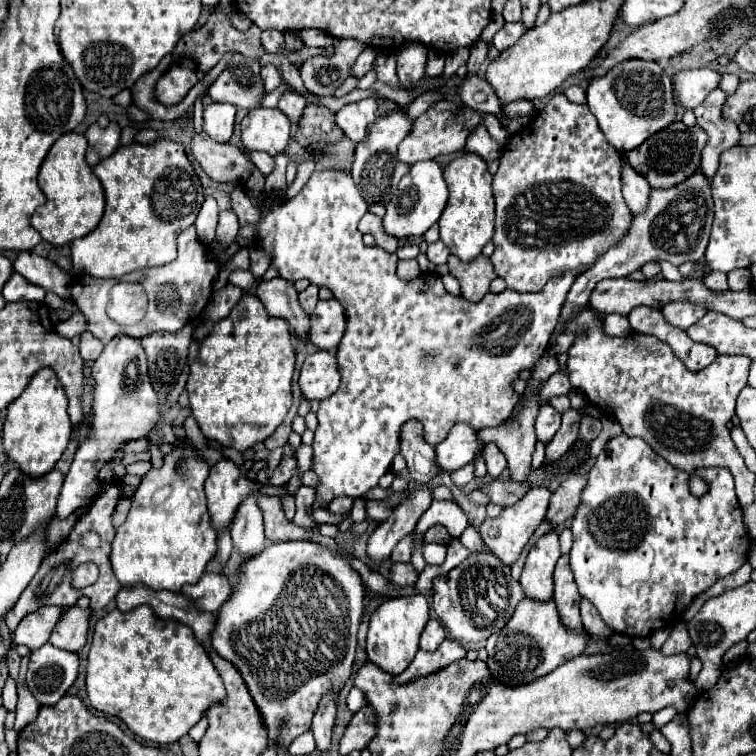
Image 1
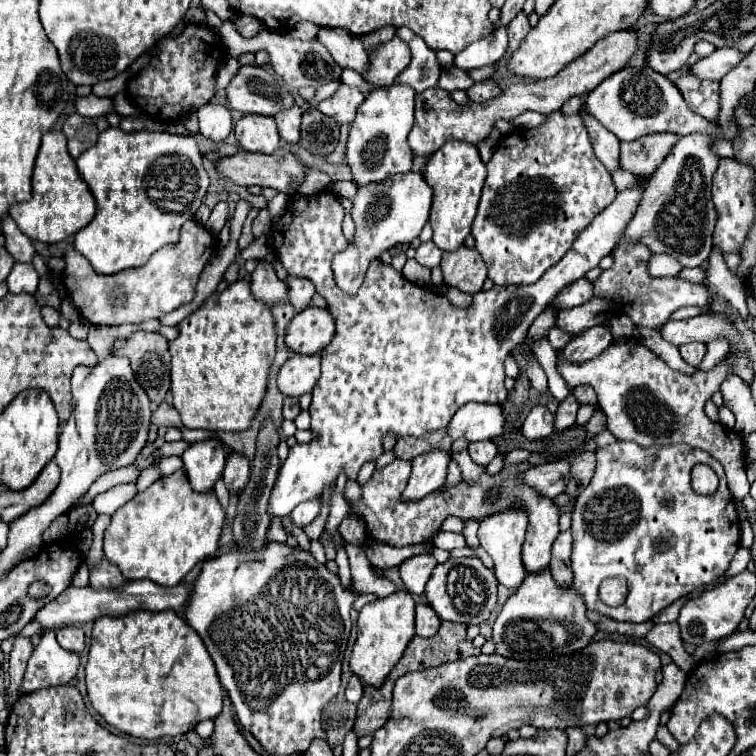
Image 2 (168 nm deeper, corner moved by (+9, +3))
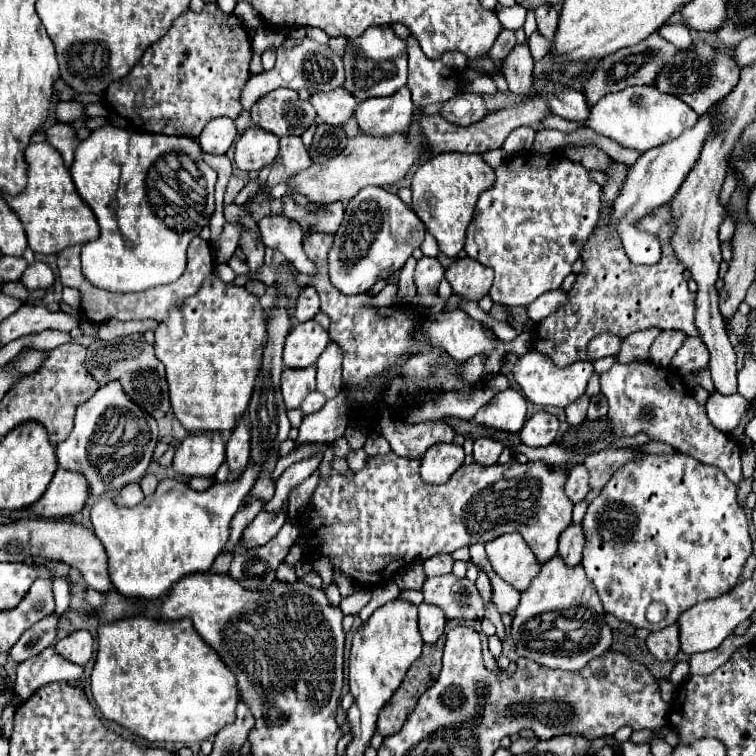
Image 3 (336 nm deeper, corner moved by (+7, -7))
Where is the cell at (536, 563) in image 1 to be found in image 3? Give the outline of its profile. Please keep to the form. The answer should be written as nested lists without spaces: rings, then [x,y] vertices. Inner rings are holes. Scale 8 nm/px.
[[[390,452],[388,456],[370,456],[368,458],[368,466],[362,470],[362,472],[356,472],[352,478],[346,478],[346,476],[342,476],[342,474],[338,474],[338,472],[332,472],[332,478],[328,480],[328,482],[320,482],[318,484],[318,488],[314,490],[314,494],[312,494],[312,498],[310,498],[310,506],[308,506],[308,510],[302,514],[302,542],[306,544],[306,554],[314,560],[314,558],[318,558],[320,554],[328,554],[330,558],[332,558],[332,564],[334,564],[334,568],[336,570],[340,570],[340,572],[344,572],[346,576],[350,576],[352,580],[356,580],[358,584],[362,584],[362,586],[376,586],[376,584],[380,584],[380,582],[384,582],[384,580],[390,580],[392,578],[392,574],[398,570],[398,568],[402,568],[402,566],[406,566],[406,564],[410,564],[410,562],[414,562],[416,558],[430,558],[430,556],[436,556],[436,554],[440,554],[440,552],[454,552],[454,550],[458,550],[458,548],[462,548],[462,546],[470,546],[470,544],[474,544],[474,542],[488,542],[488,540],[492,540],[492,538],[498,538],[498,536],[502,536],[504,532],[520,532],[522,536],[524,536],[524,540],[526,540],[526,544],[532,548],[532,552],[534,552],[534,556],[536,556],[536,560],[540,562],[540,564],[546,564],[548,560],[552,560],[554,556],[556,556],[556,544],[558,544],[558,536],[572,524],[572,502],[568,500],[568,496],[564,494],[564,490],[562,490],[562,484],[564,484],[564,478],[566,478],[566,470],[552,470],[546,462],[542,462],[542,460],[536,460],[536,462],[526,462],[526,464],[520,464],[520,462],[516,462],[514,458],[508,462],[508,464],[492,464],[492,466],[480,466],[480,464],[464,464],[462,468],[458,468],[456,470],[456,474],[446,482],[446,484],[440,484],[440,486],[428,486],[428,484],[424,484],[422,480],[420,480],[420,472],[418,472],[418,468],[420,468],[420,460],[408,460],[408,458],[402,458],[402,456],[396,456],[394,452]]]

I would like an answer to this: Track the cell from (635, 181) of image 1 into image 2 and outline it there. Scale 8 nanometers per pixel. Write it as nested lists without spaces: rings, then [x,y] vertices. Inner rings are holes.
[[[586,104],[580,106],[580,116],[586,124],[586,130],[588,130],[588,136],[590,136],[590,142],[594,146],[594,152],[596,156],[600,158],[600,162],[612,172],[612,170],[618,170],[618,150],[620,150],[620,142],[618,138],[614,138],[612,132],[608,132],[606,128],[602,128],[602,124],[598,124],[598,120],[594,120],[594,116],[590,116],[586,112]]]

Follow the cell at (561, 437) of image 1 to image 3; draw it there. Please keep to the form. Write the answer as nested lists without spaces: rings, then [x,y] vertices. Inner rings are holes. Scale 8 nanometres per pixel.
[[[584,394],[582,398],[578,398],[574,404],[570,404],[570,406],[566,408],[566,422],[568,422],[570,426],[578,426],[580,422],[586,420],[588,402],[590,402],[590,398]]]

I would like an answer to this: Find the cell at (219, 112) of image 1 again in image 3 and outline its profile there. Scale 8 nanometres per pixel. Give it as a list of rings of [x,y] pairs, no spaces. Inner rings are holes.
[[[214,118],[202,130],[198,142],[208,154],[226,154],[236,138],[236,126],[232,118]]]

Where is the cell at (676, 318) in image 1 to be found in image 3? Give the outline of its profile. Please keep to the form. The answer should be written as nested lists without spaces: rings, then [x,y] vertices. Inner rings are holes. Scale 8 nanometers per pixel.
[[[618,164],[616,170],[608,172],[608,178],[612,178],[612,182],[608,182],[608,186],[604,188],[604,214],[600,226],[594,230],[594,238],[588,240],[582,250],[584,272],[578,274],[578,280],[570,290],[568,304],[564,304],[560,312],[540,322],[534,350],[548,354],[558,366],[566,366],[576,360],[586,360],[588,342],[600,334],[616,334],[620,338],[626,338],[634,332],[658,326],[662,330],[682,330],[692,338],[702,338],[694,324],[696,294],[690,292],[688,282],[684,278],[684,266],[676,260],[674,250],[670,246],[670,234],[674,228],[670,226],[672,216],[668,204],[656,208],[652,214],[648,214],[648,218],[642,218],[638,226],[638,230],[650,232],[660,240],[660,262],[652,266],[634,264],[626,256],[626,250],[618,238],[600,238],[604,218],[608,218],[612,198],[616,198],[616,190],[620,188],[624,174],[624,164]]]

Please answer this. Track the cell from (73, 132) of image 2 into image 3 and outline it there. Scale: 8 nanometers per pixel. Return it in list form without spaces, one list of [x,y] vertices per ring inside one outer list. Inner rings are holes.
[[[58,122],[46,134],[48,134],[48,142],[62,154],[66,168],[70,168],[74,162],[74,152],[80,146],[80,138],[76,136],[76,130],[70,124]]]

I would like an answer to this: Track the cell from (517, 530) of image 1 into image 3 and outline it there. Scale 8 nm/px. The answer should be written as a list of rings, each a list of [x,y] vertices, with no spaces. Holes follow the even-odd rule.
[[[518,532],[502,534],[492,542],[486,542],[488,562],[492,570],[518,592],[528,590],[532,578],[540,572],[536,556]]]

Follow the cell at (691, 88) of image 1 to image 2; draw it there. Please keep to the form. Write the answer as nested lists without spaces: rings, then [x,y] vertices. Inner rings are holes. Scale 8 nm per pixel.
[[[716,48],[710,56],[698,60],[692,68],[694,74],[702,80],[722,80],[724,74],[728,74],[732,68],[736,68],[742,60],[742,52],[738,48]]]

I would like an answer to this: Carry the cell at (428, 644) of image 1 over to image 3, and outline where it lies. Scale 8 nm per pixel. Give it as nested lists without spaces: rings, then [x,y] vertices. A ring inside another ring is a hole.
[[[422,602],[418,606],[418,626],[420,626],[420,634],[424,644],[436,644],[436,640],[444,634],[444,626],[446,626],[446,618],[444,614],[440,614],[440,610],[436,610],[436,606]]]

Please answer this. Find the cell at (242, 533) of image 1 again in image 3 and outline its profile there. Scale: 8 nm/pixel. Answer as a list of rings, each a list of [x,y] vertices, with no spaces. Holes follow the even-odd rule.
[[[244,420],[236,428],[236,432],[232,432],[226,444],[226,462],[230,466],[230,472],[236,474],[242,474],[250,464],[250,432]]]

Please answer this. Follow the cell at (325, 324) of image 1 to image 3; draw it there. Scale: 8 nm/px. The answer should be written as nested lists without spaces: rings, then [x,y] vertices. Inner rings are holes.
[[[308,320],[304,324],[298,324],[286,336],[284,364],[290,368],[308,368],[316,364],[328,344],[330,336],[318,322]]]

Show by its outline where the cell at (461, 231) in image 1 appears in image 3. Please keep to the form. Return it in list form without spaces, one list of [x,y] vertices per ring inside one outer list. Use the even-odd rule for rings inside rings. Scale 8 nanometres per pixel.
[[[438,154],[424,162],[412,178],[412,208],[438,240],[440,252],[456,258],[464,248],[466,228],[474,218],[478,196],[494,184],[494,170],[478,154]]]

